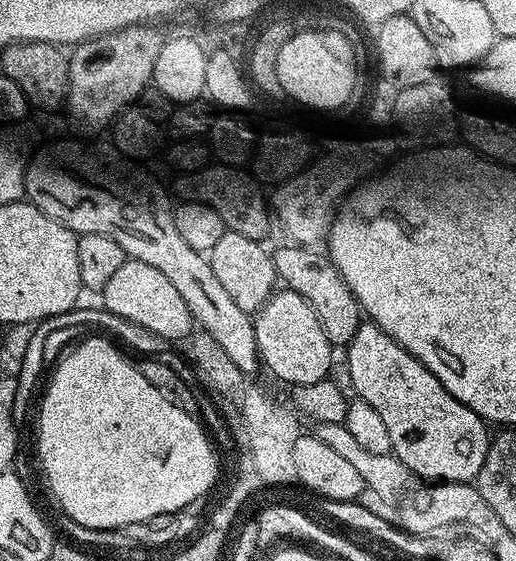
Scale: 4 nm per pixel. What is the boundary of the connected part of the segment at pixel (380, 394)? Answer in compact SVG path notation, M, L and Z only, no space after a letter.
M371 322L361 323L358 334L346 346L348 352L348 380L352 383L355 395L366 402L366 406L379 414L386 430L390 433L391 453L397 456L413 477L421 476L424 482L443 482L446 484L466 484L475 481L477 474L482 470L482 462L486 462L488 445L490 443L489 425L470 406L458 402L454 394L450 394L390 334L382 331L377 324Z

